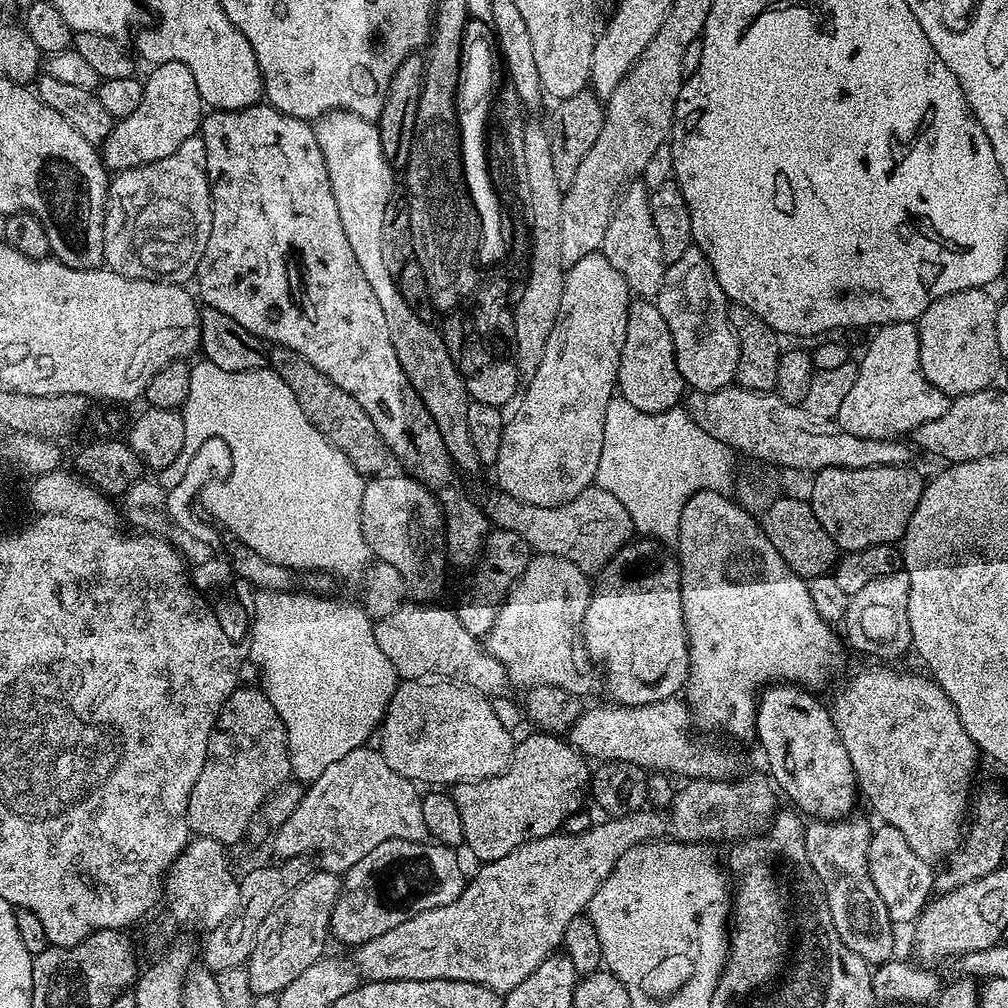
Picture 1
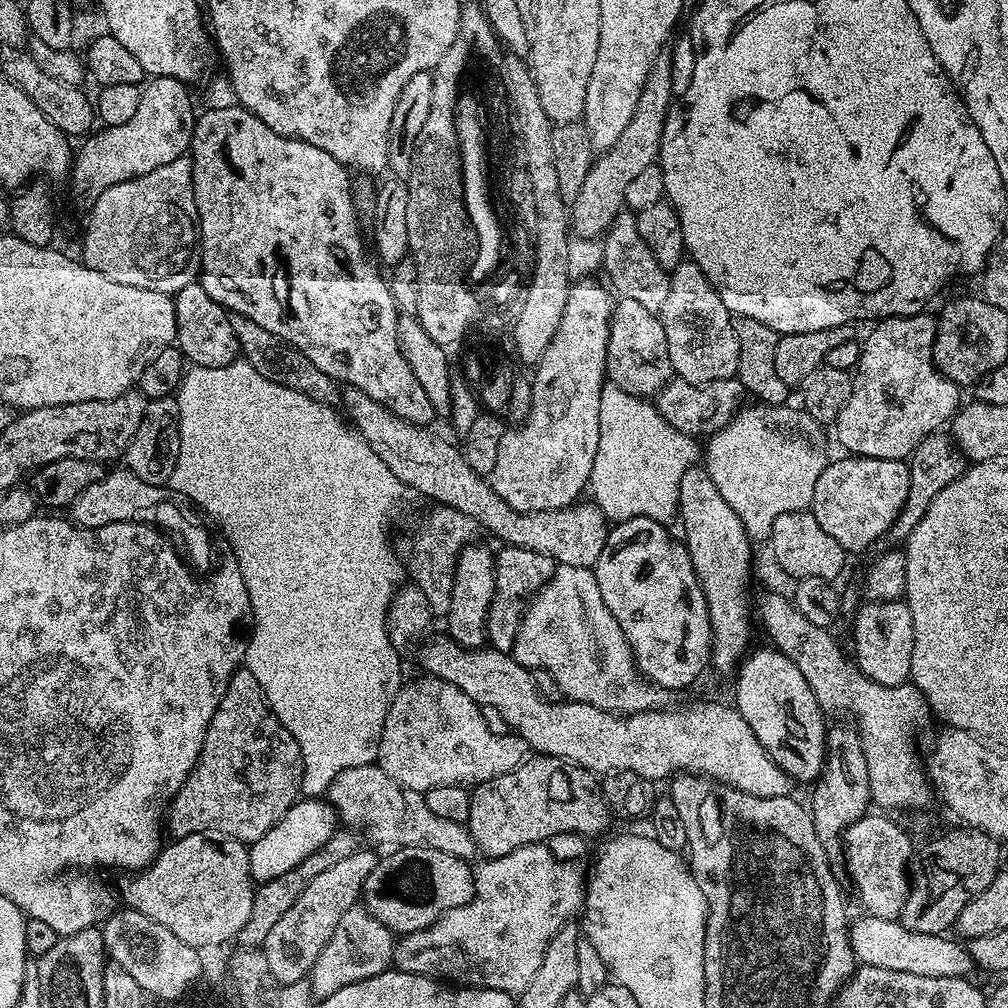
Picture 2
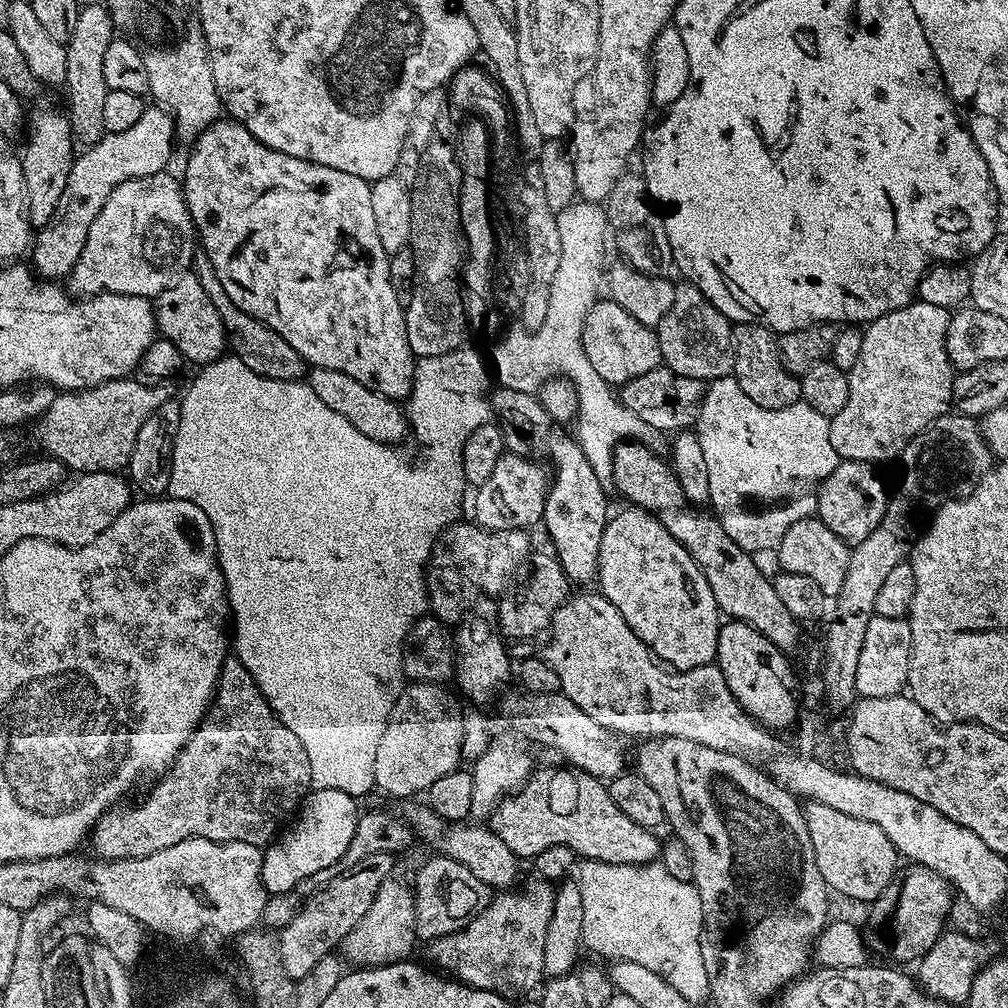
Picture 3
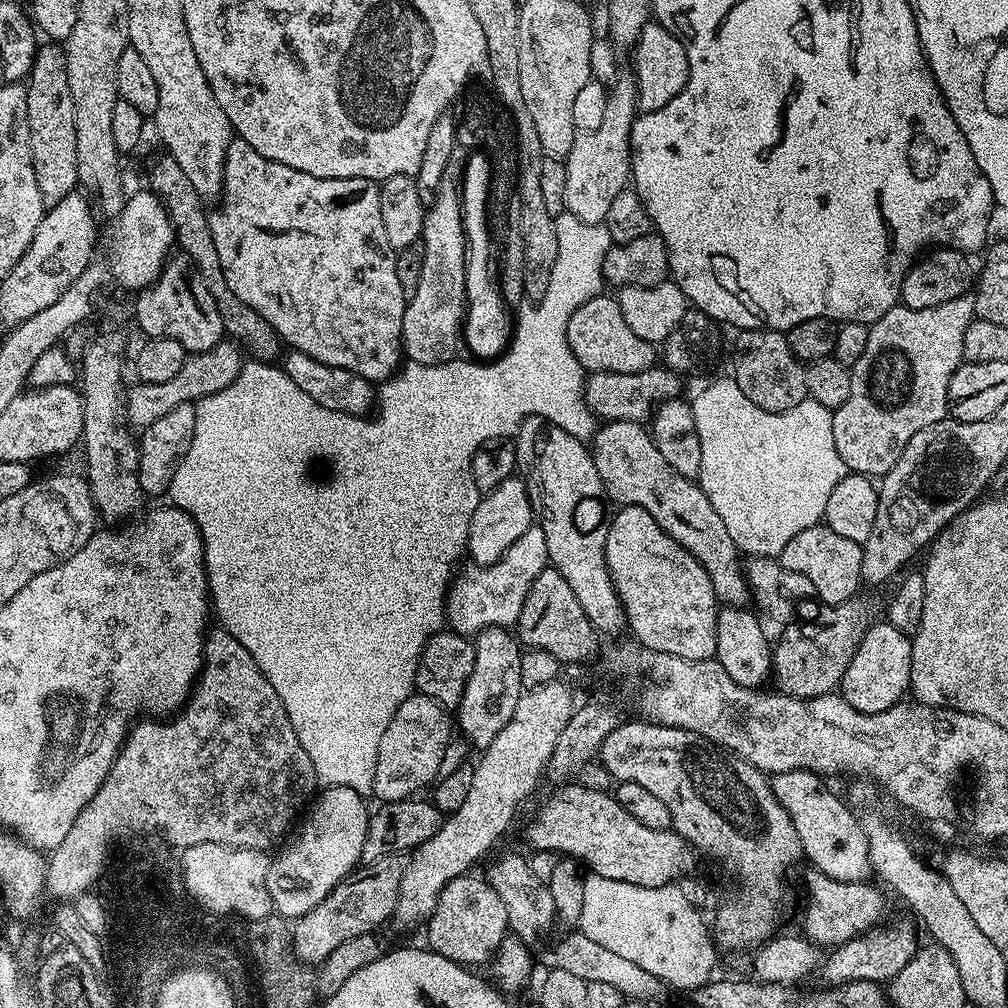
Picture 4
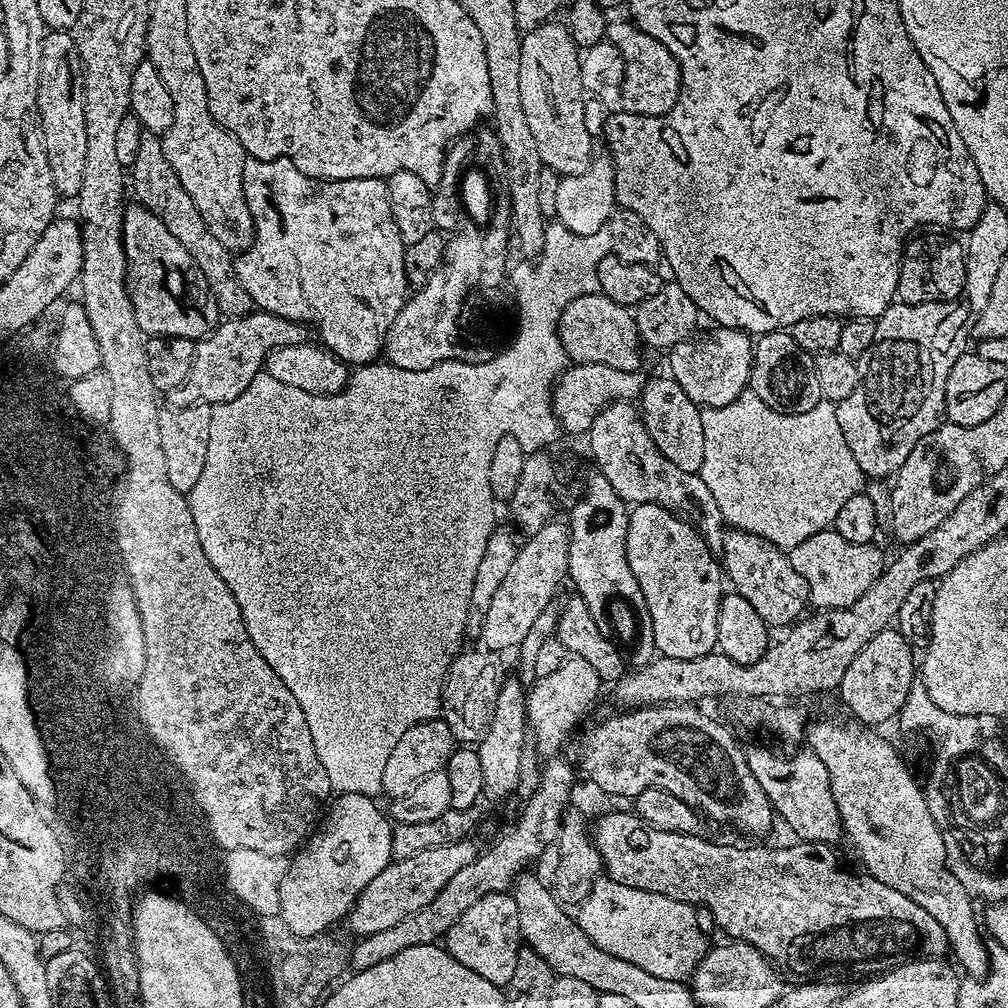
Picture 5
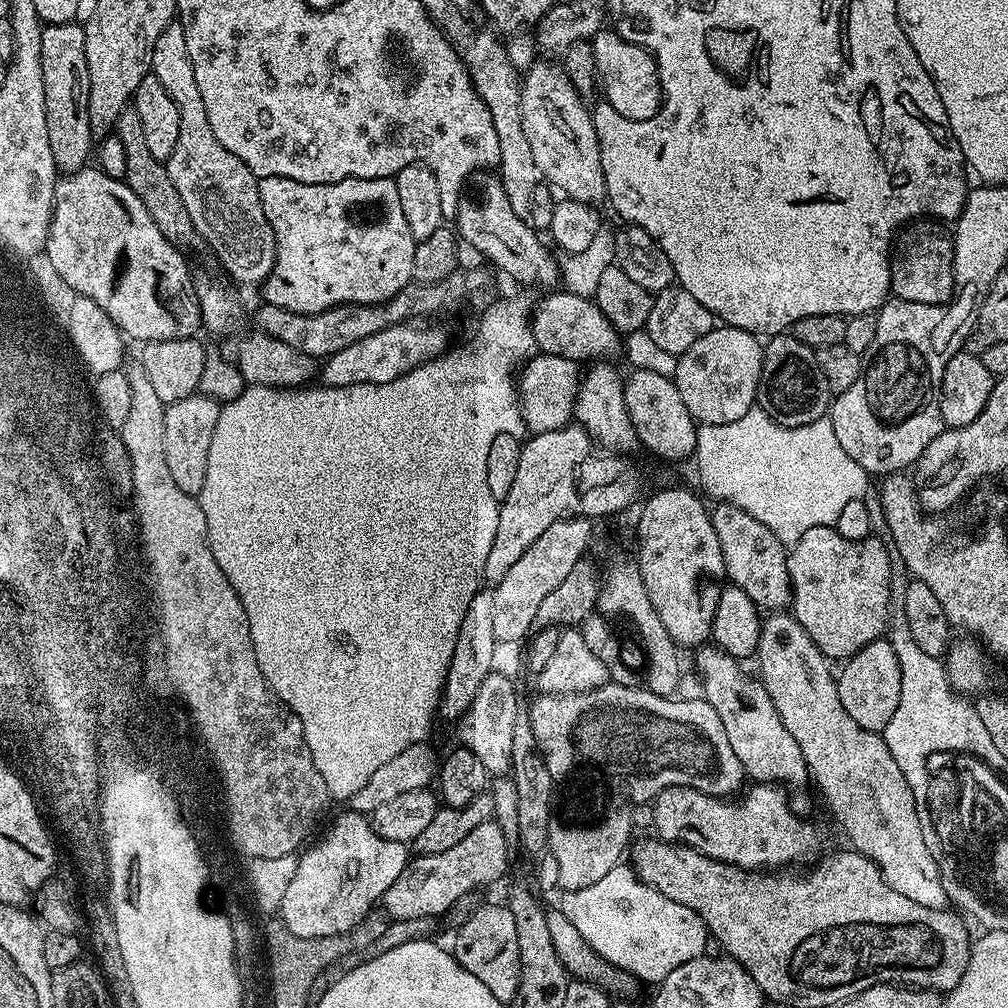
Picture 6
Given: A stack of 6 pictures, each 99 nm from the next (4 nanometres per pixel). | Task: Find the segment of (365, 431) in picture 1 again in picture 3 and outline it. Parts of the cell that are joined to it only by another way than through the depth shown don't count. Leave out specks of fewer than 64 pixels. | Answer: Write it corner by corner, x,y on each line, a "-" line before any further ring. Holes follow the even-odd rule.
197,255
194,261
194,274
200,279
202,290
206,290
210,302
214,302
214,310
218,310
218,318
222,318
226,344
231,355
242,358
242,362
246,362
246,366
250,366
250,370
254,370
254,374
259,376
275,380
305,379
306,361
298,354
298,350
294,350
294,346
290,346
290,342
286,342
286,338
282,338
282,334
270,330
270,326
266,326
266,322
246,314
246,310
242,310
238,306
234,306
234,302
230,302
230,294
226,294
226,290
222,290
222,282
218,282
218,278
214,274
214,266
210,266
208,256

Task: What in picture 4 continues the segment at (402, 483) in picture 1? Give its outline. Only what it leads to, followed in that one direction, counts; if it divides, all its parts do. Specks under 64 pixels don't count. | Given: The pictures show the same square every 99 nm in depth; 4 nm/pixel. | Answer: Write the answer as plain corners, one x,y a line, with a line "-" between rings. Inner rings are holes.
539,526
530,527
497,564
468,566
453,579
446,597
447,627
469,638
484,628
511,629
522,614
534,578
546,567
549,567
546,534

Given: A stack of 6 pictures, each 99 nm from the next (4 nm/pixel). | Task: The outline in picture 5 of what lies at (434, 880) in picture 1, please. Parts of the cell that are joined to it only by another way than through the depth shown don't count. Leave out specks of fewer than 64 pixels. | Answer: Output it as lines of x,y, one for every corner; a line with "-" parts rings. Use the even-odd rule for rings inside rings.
495,892
478,898
452,926
446,935
448,953
466,970
474,970
486,982
506,986
514,974
514,962
522,947
518,906
508,892

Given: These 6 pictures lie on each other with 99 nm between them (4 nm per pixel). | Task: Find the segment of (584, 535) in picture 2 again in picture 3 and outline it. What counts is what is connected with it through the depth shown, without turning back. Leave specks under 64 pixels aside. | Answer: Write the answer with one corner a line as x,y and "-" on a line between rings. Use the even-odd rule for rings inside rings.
313,367
307,373
306,383
314,390
314,394
318,394
318,398
322,398
322,402
326,402
326,406
330,406
330,410
342,414
342,418
346,418
354,430
362,430
366,438
374,438
374,442
379,444
396,446
404,435
409,435
410,425
405,409
397,401
386,398
386,394
378,394
378,390
362,386
362,382
354,382
350,374
342,374
342,370

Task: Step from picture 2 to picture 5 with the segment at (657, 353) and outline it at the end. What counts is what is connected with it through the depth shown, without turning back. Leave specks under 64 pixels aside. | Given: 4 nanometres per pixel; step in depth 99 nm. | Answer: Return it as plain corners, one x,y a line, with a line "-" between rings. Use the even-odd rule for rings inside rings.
591,292
582,298
574,298
562,310
560,315
560,325
556,327
556,332
560,335
560,341
564,347
564,352
568,355
572,364
597,364
598,366
614,366
614,370
637,371
640,365
640,348
642,341
638,334
635,315
625,305
614,302
606,298
603,294

